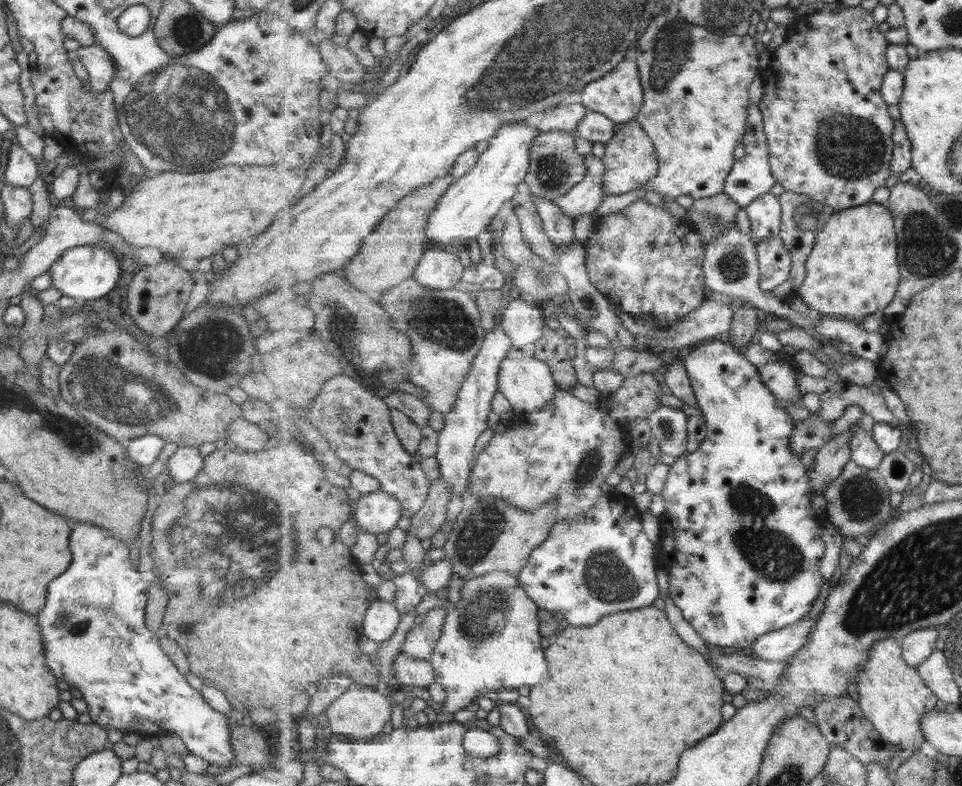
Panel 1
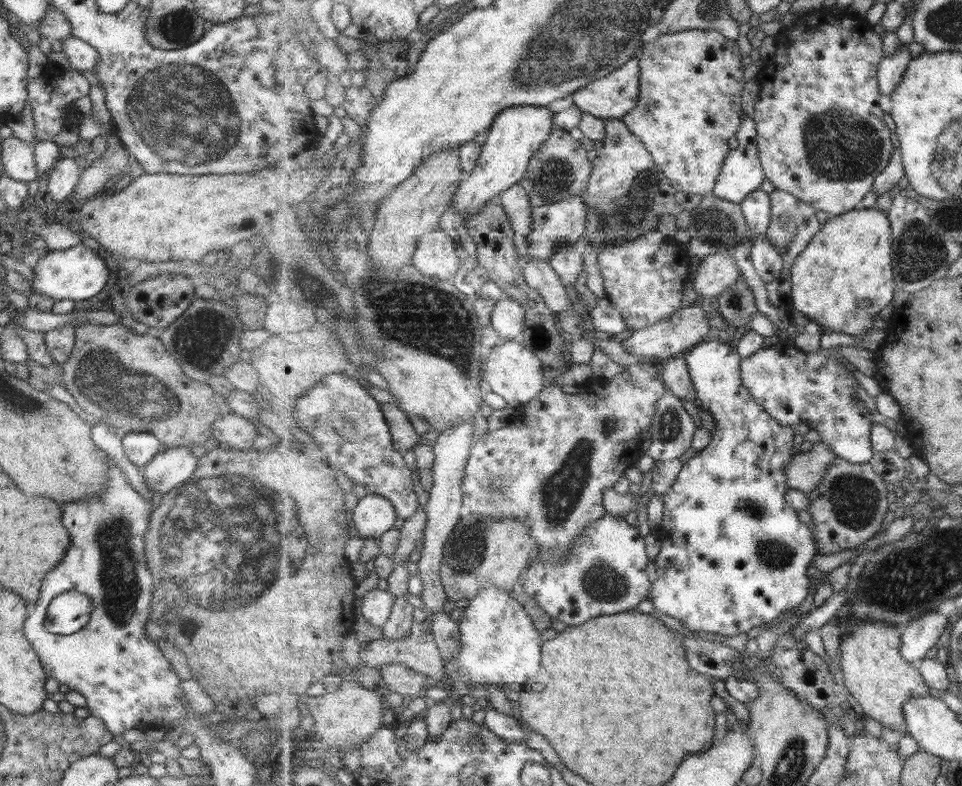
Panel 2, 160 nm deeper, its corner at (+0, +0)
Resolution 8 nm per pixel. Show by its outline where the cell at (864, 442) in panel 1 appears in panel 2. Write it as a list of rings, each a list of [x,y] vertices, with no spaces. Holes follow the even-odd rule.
[[[783,338],[774,345],[761,348],[749,358],[742,358],[740,371],[744,385],[750,390],[753,399],[778,420],[781,426],[794,427],[806,422],[820,435],[820,442],[826,442],[839,457],[855,464],[869,463],[876,453],[871,442],[875,422],[869,408],[865,407],[865,402],[857,398],[857,380],[845,368],[843,361],[837,346],[805,353],[795,347],[791,338]]]

